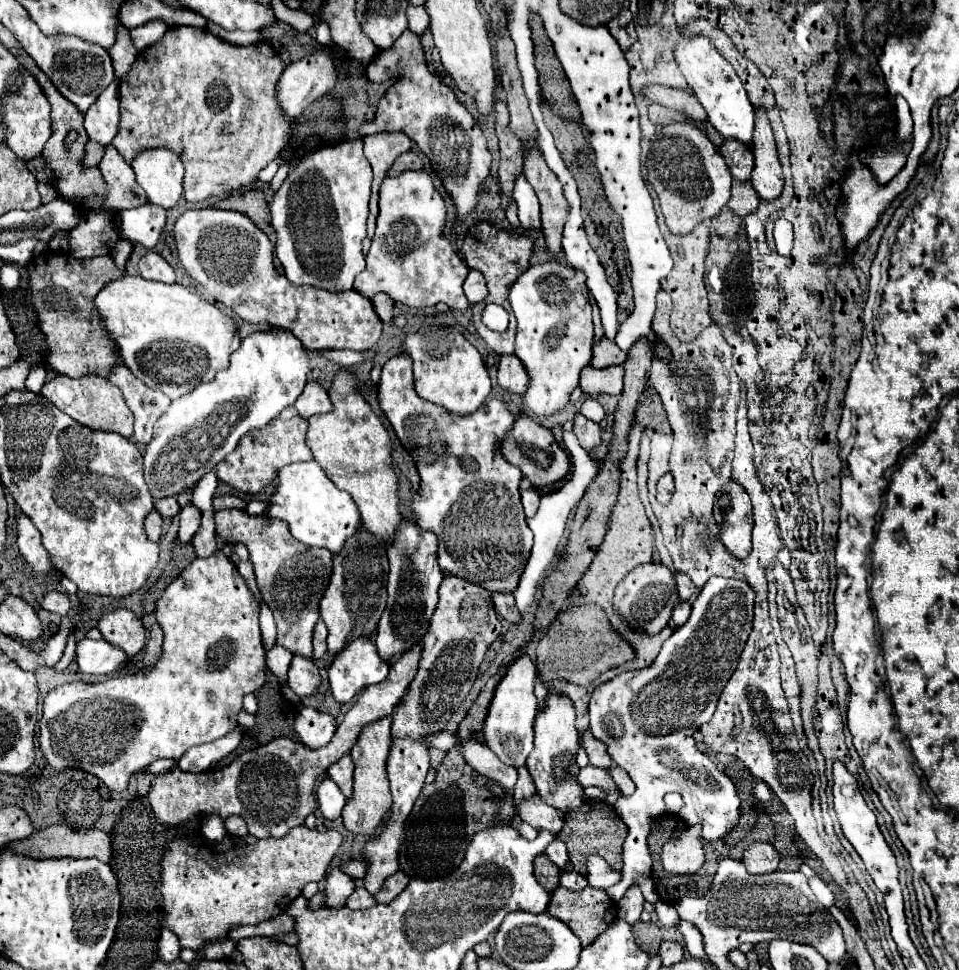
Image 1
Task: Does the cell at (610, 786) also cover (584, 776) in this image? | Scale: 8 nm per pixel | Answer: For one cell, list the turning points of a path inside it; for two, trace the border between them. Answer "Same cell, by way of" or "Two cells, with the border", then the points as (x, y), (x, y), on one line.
Same cell, by way of (597, 781)

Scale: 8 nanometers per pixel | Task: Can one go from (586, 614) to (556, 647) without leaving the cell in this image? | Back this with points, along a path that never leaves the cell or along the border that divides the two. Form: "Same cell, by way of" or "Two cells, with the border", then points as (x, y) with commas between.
Same cell, by way of (565, 627)

